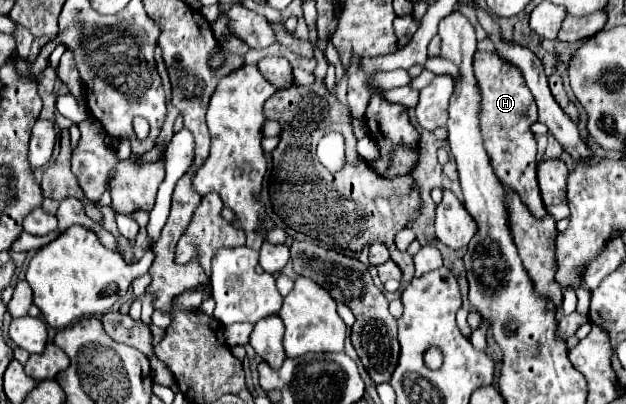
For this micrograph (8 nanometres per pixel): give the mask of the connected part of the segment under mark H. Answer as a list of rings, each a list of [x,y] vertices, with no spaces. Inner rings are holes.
[[[476,52],[474,76],[482,88],[484,100],[480,112],[480,126],[494,174],[502,184],[518,190],[520,198],[534,216],[546,216],[548,212],[544,208],[536,180],[536,138],[530,130],[530,126],[536,122],[536,108],[534,96],[530,96],[530,90],[522,80],[522,72],[518,72],[518,68],[514,68],[514,64],[510,64],[508,60],[502,60],[502,56],[498,56],[496,52]]]

